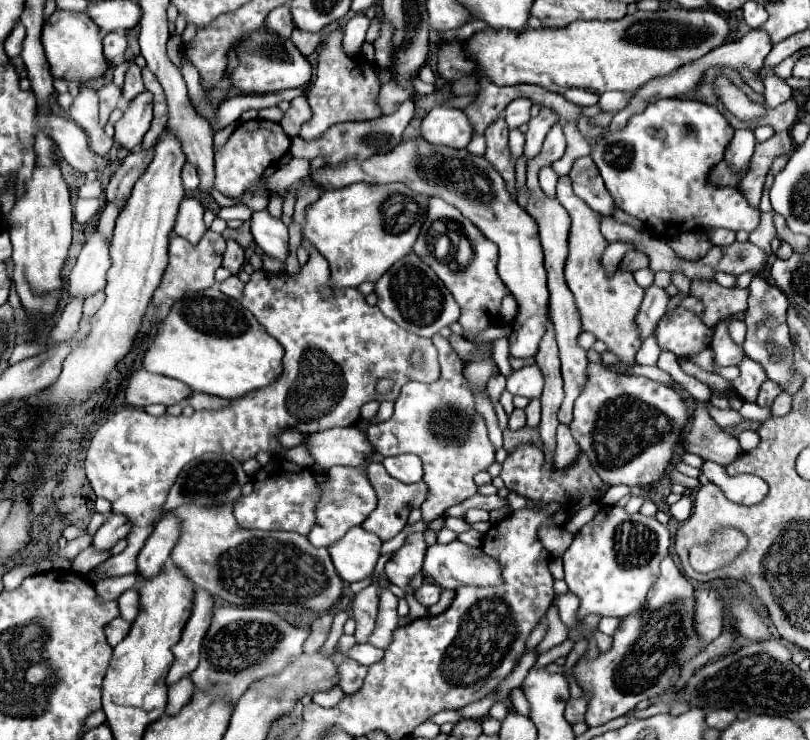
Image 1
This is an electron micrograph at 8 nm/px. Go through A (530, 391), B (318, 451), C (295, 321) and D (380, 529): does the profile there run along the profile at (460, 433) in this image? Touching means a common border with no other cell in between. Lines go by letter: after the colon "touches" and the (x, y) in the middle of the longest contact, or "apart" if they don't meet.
A: apart
B: touches (371, 443)
C: touches (421, 381)
D: touches (426, 494)

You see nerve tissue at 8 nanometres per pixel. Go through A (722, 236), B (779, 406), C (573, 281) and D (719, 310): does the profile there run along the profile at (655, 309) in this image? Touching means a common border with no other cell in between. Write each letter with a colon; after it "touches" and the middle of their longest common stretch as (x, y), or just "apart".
A: apart
B: apart
C: touches (636, 314)
D: apart

